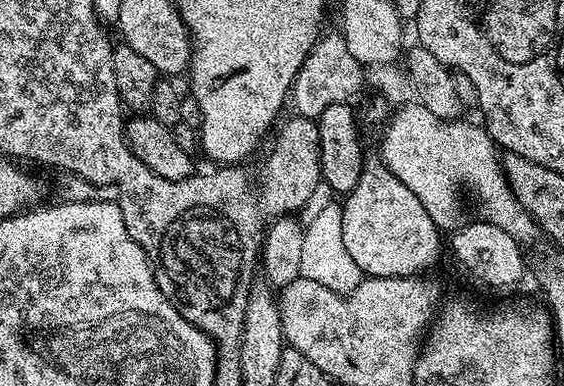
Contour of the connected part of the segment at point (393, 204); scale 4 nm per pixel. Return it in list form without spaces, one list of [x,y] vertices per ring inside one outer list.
[[[364,166],[357,185],[346,192],[344,199],[347,200],[341,203],[341,229],[345,249],[349,249],[364,276],[384,279],[427,273],[438,261],[443,247],[445,251],[445,239],[439,236],[440,224],[429,217],[425,205],[387,167]]]

